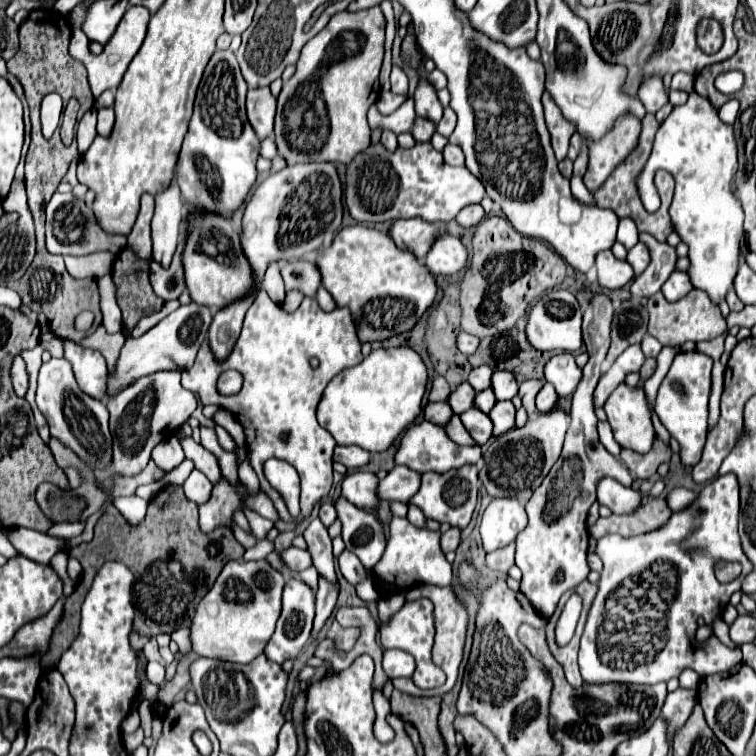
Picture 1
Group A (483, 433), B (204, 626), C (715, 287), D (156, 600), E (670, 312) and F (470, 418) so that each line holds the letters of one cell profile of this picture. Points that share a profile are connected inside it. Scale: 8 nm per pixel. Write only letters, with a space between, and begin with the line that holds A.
A F
B
C
D
E

